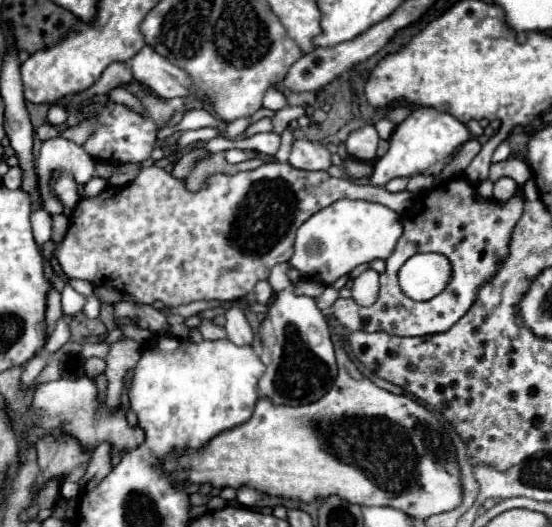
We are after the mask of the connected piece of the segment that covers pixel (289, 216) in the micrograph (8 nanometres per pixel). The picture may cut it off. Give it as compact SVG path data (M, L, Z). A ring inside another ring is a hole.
M271 162L271 164L261 164L259 168L255 170L249 170L249 172L237 172L233 176L229 174L213 174L207 182L207 188L191 194L185 190L185 182L183 180L175 180L171 174L167 174L163 168L143 168L135 182L127 184L127 186L107 186L101 194L93 196L93 198L83 198L71 218L69 218L69 230L67 230L67 236L65 240L61 242L61 246L57 248L57 260L63 268L63 272L69 276L69 278L81 278L81 280L89 280L93 286L111 286L111 288L117 288L119 292L123 294L131 294L137 302L141 304L153 304L157 300L161 300L165 306L179 306L179 304L191 304L191 302L197 302L197 300L239 300L241 296L245 296L247 292L253 290L253 286L259 282L259 280L267 280L267 274L271 270L271 266L275 266L275 262L287 262L293 254L293 240L295 240L295 232L297 228L307 220L311 218L315 212L319 212L321 208L333 204L335 200L341 200L341 198L351 198L351 200L367 200L367 202L377 202L377 204L383 204L391 210L395 210L397 214L405 214L409 210L409 206L413 204L415 200L415 194L413 192L387 192L383 186L361 186L361 184L353 184L349 180L339 180L339 178L333 178L329 176L327 172L305 172L305 170L295 170L291 164L287 162ZM75 252L79 254L85 254L81 258L75 258Z

